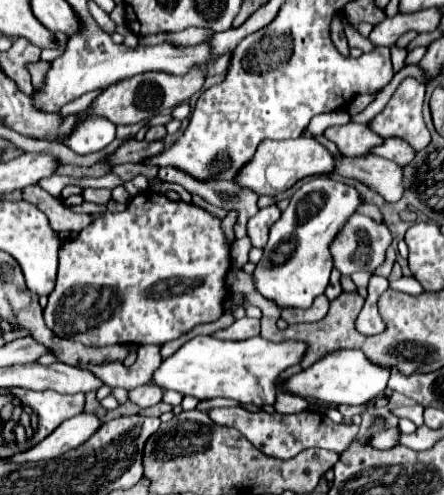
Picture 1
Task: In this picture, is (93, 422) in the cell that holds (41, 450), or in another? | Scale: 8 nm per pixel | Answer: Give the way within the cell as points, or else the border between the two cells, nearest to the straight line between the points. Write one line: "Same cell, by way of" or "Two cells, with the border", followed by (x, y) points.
Same cell, by way of (66, 437)

